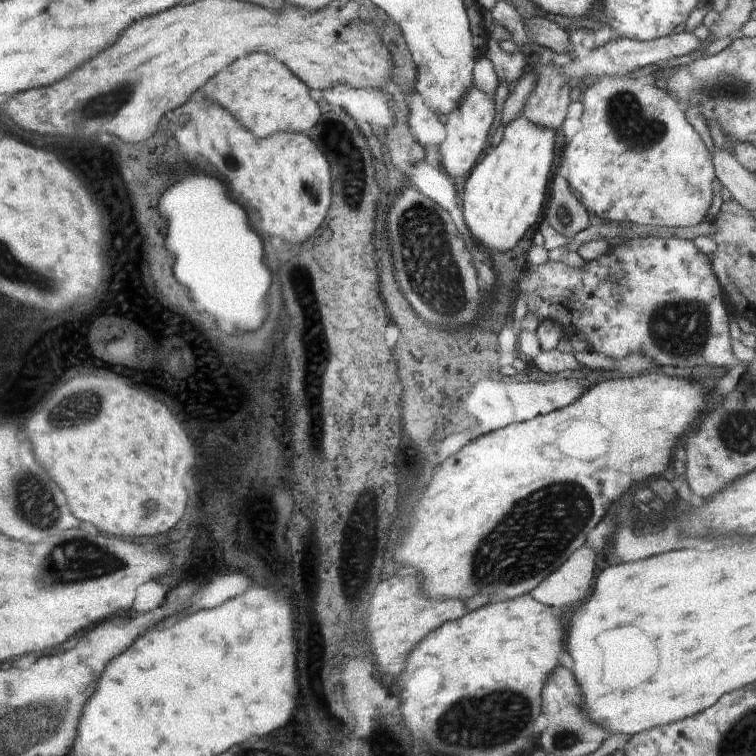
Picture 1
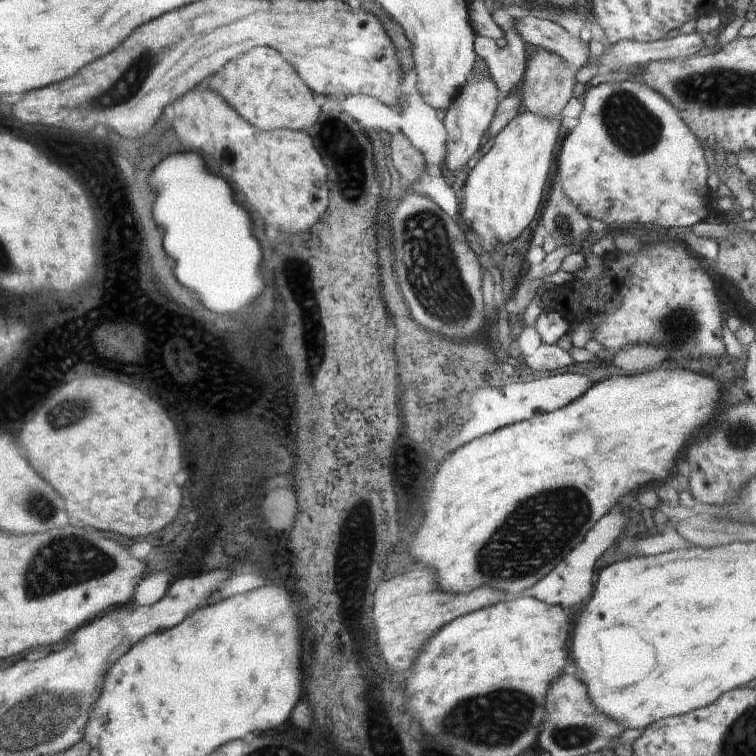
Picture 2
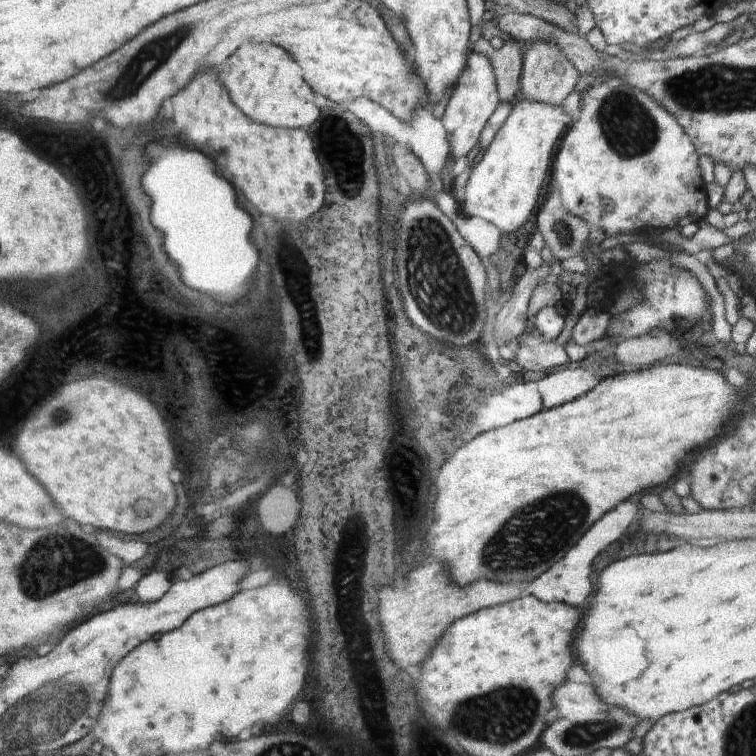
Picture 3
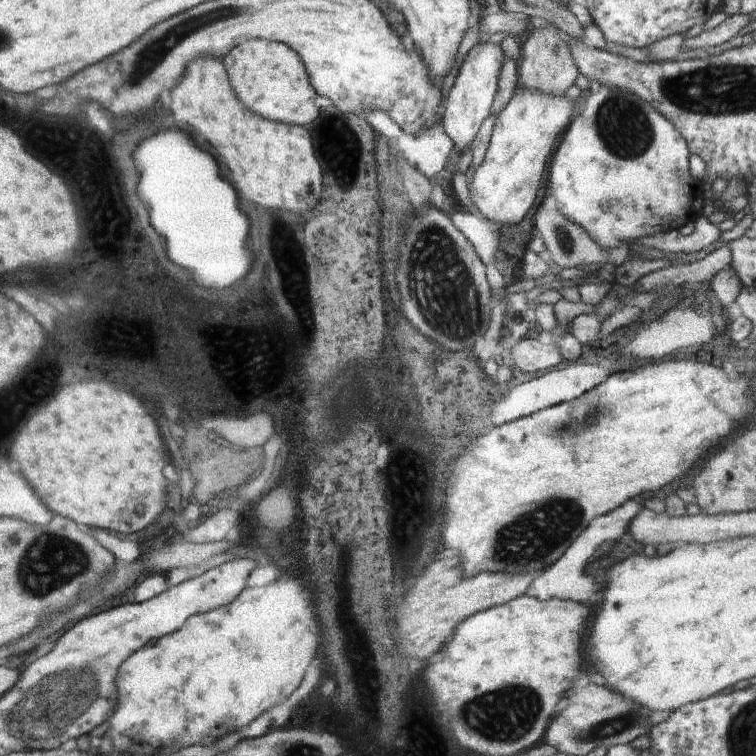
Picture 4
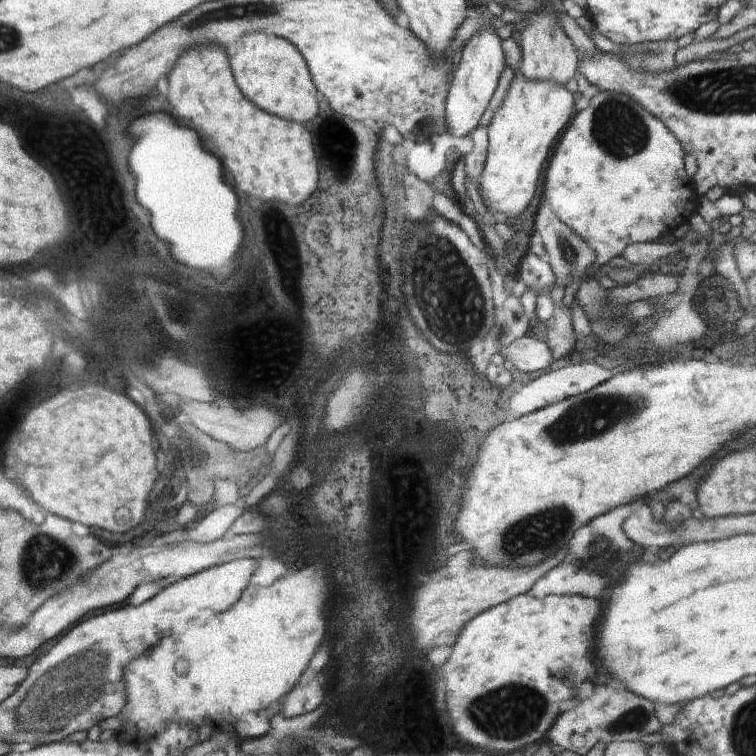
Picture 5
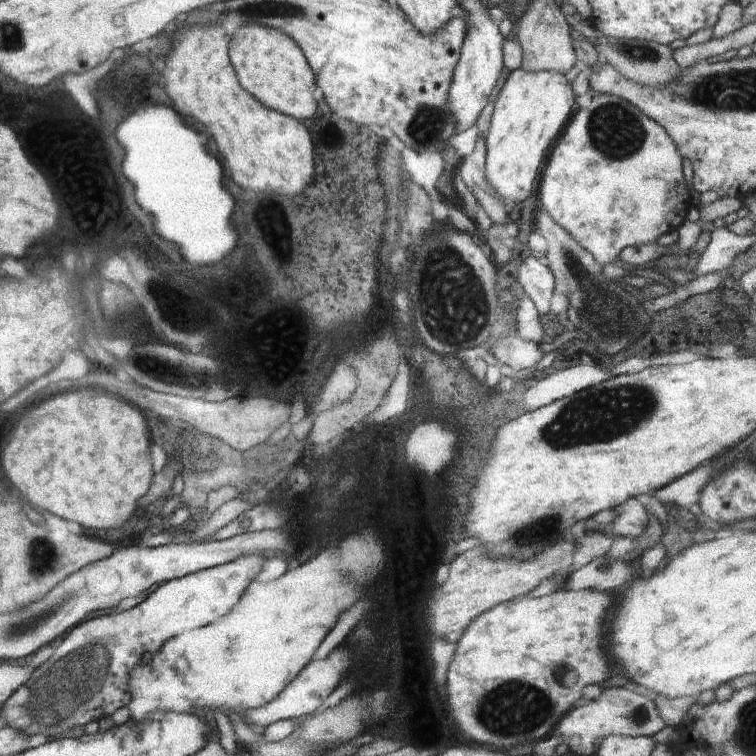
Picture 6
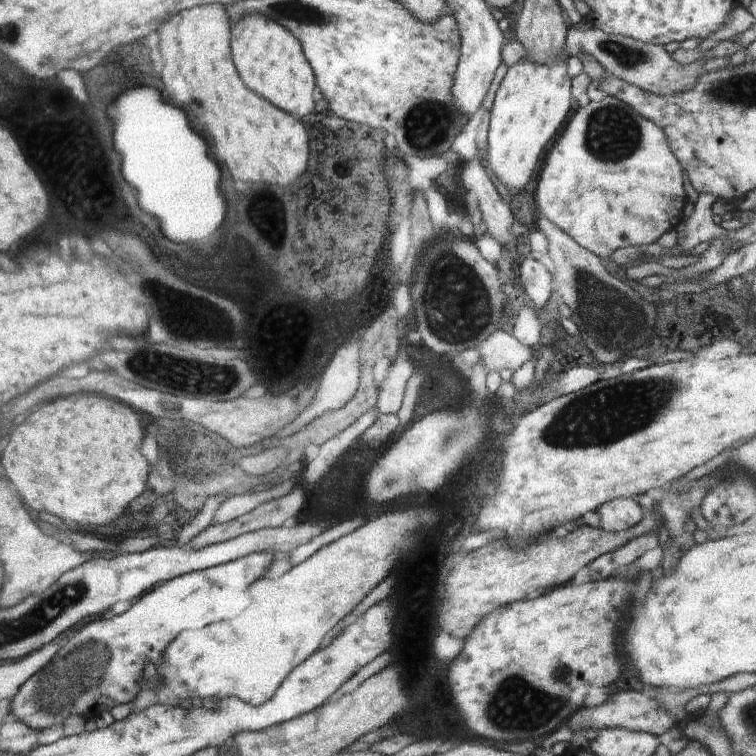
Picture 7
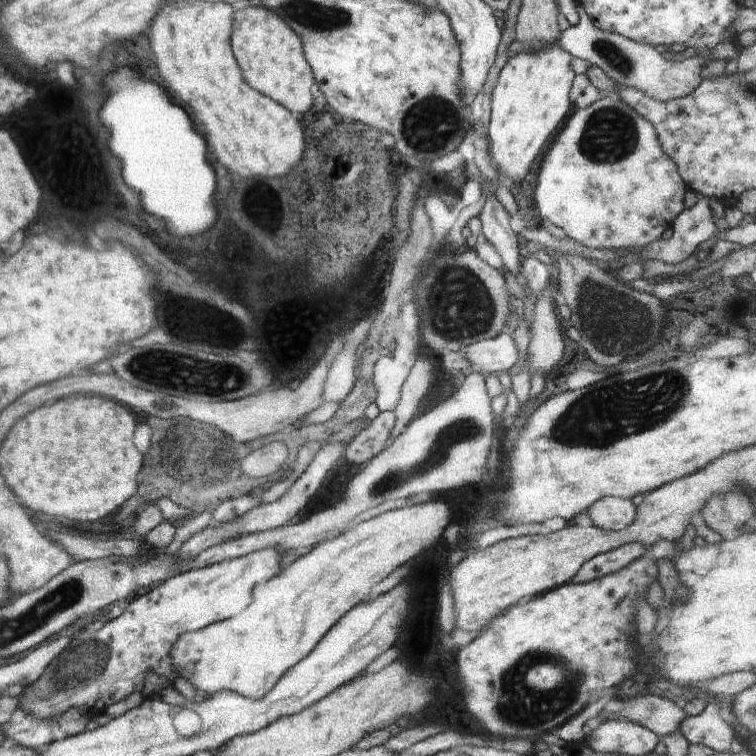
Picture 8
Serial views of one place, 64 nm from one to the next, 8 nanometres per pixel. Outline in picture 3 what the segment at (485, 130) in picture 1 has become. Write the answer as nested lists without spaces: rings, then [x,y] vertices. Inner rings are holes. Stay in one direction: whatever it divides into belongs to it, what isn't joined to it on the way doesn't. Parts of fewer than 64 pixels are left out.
[[[476,51],[470,52],[467,56],[467,66],[454,85],[454,91],[441,118],[454,160],[466,156],[477,145],[484,125],[498,105],[497,84],[490,58]]]

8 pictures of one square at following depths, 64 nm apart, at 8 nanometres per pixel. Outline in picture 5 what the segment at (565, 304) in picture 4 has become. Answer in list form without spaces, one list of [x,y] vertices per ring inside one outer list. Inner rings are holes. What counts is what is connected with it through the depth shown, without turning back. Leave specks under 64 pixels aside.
[[[563,305],[548,331],[547,345],[551,349],[552,360],[556,361],[570,354],[577,338],[572,326],[571,308]]]

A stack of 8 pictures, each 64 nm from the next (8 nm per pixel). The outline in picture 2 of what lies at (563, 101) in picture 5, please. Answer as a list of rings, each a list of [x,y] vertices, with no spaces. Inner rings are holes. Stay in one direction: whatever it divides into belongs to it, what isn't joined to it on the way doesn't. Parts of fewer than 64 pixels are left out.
[[[522,108],[512,121],[482,151],[474,168],[464,177],[461,218],[468,226],[484,225],[500,242],[510,242],[520,236],[538,217],[542,191],[552,167],[554,146],[561,120],[552,116],[530,114]]]

